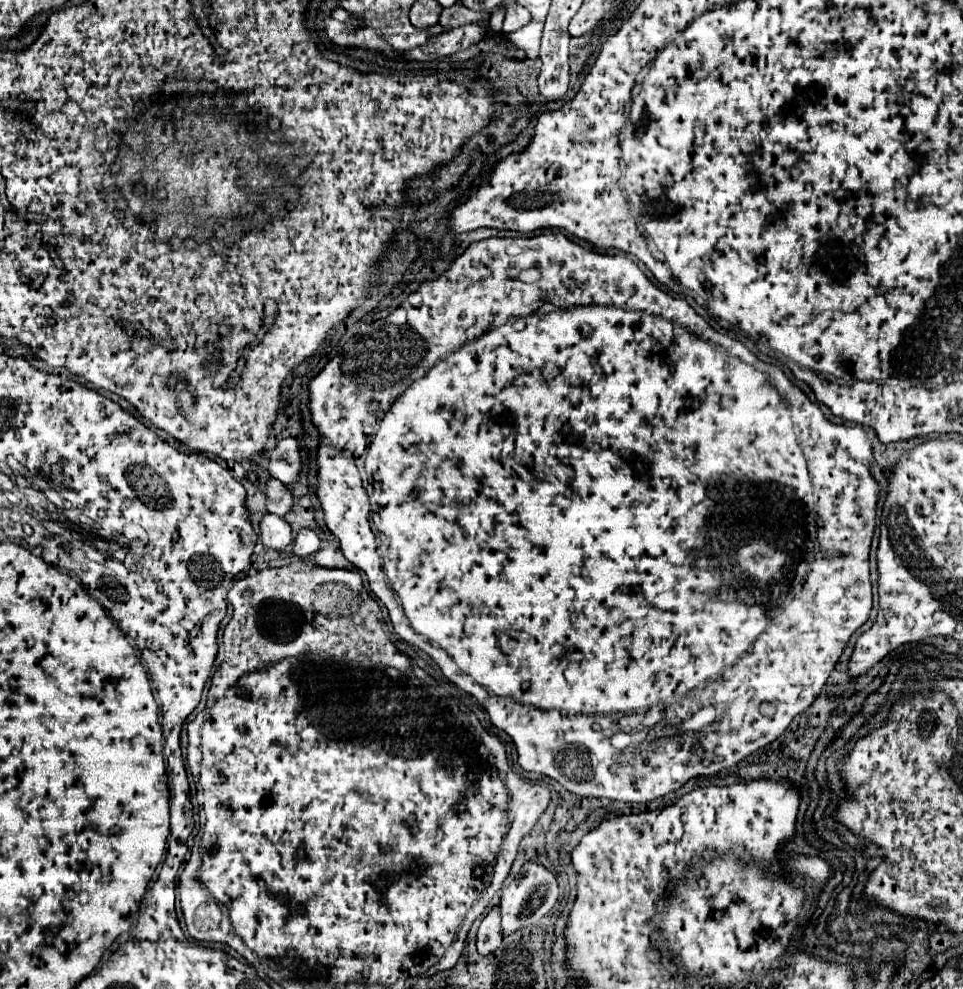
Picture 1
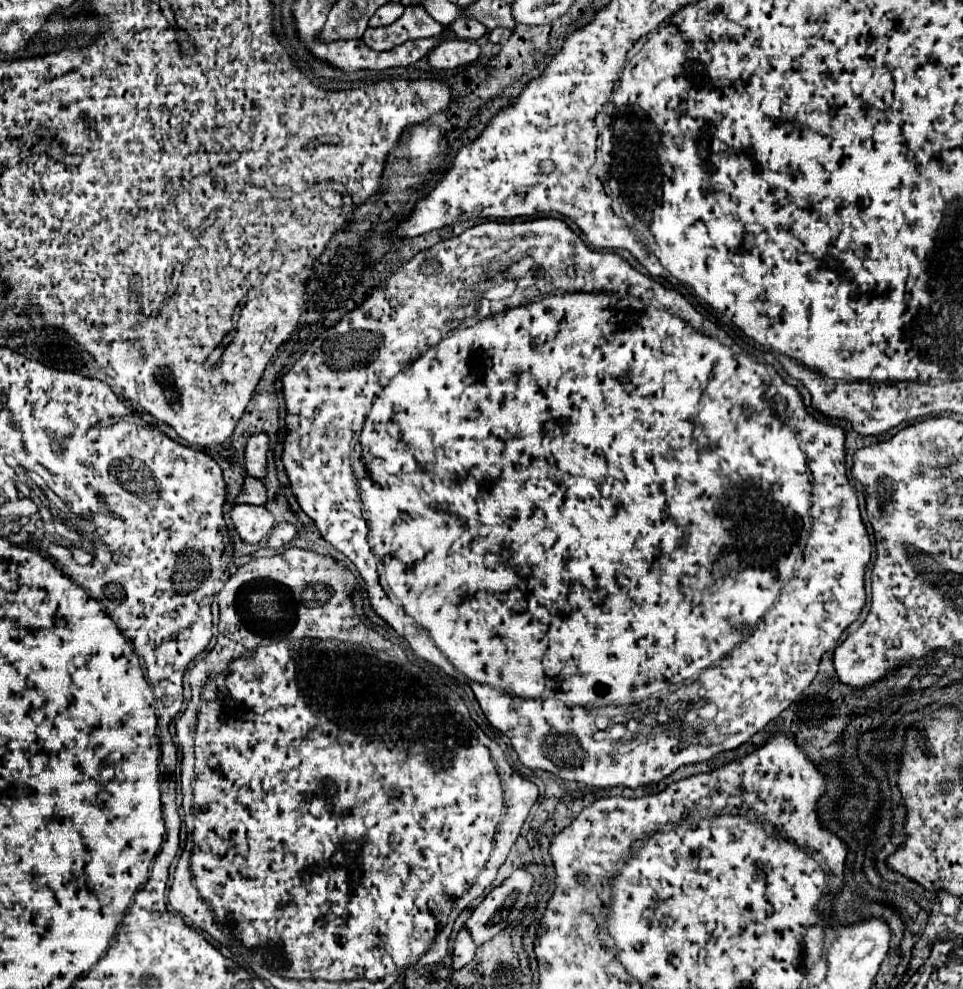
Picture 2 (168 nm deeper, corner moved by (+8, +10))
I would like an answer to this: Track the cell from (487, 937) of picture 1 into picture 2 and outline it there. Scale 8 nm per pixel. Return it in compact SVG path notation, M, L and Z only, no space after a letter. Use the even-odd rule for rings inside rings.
M461 929L453 941L453 961L451 967L453 969L461 969L465 967L473 957L475 957L475 943L473 939L469 939L469 931Z

